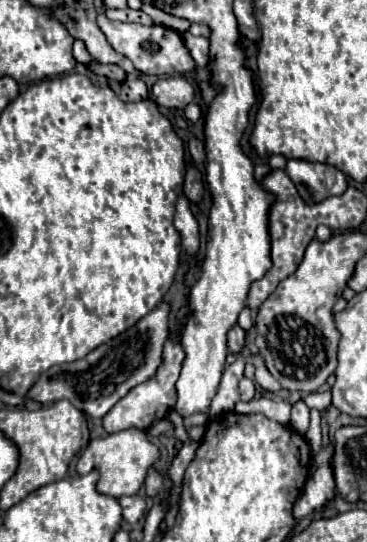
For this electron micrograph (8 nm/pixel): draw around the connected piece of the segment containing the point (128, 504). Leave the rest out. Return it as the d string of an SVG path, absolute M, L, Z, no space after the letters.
M121 496L119 504L123 508L123 518L129 524L137 524L141 520L141 516L145 514L145 500L141 496Z

